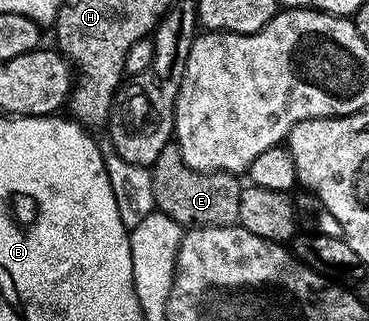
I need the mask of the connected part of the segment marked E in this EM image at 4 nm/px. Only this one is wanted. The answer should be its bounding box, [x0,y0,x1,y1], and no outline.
[151,144,242,228]

